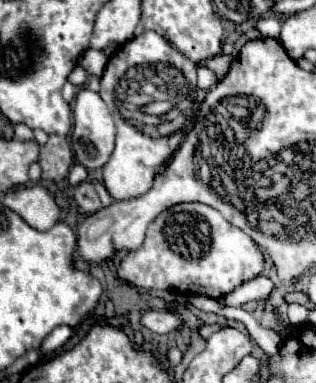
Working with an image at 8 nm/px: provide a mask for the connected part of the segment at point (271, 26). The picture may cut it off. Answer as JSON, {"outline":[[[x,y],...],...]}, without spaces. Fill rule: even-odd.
{"outline":[[[265,16],[257,22],[257,30],[263,38],[279,38],[281,34],[281,20],[275,16]]]}

